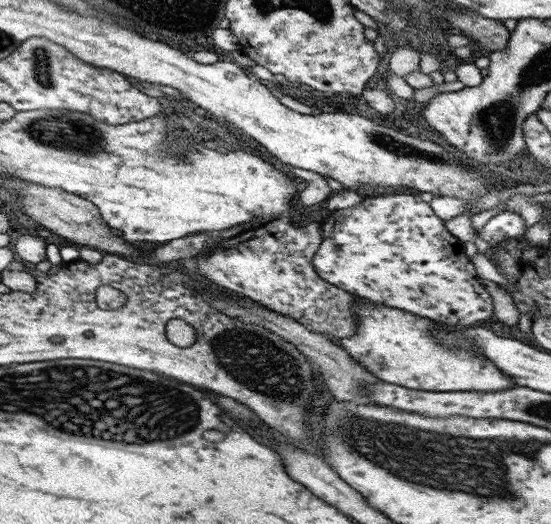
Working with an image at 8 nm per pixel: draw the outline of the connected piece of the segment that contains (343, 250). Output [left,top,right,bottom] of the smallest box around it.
[312,194,492,327]

